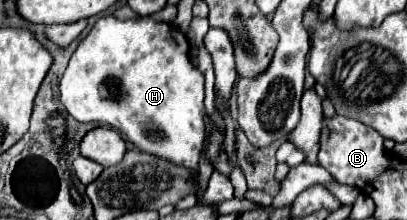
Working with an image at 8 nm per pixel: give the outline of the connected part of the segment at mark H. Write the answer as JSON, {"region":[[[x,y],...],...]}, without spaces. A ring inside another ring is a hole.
{"region":[[[103,16],[97,20],[91,32],[79,42],[61,78],[61,102],[75,120],[109,124],[141,152],[159,156],[175,166],[185,168],[191,178],[197,176],[201,148],[205,142],[203,100],[203,74],[191,64],[187,36],[177,32],[173,24],[155,22],[149,16],[139,20],[117,20],[115,16]]]}

